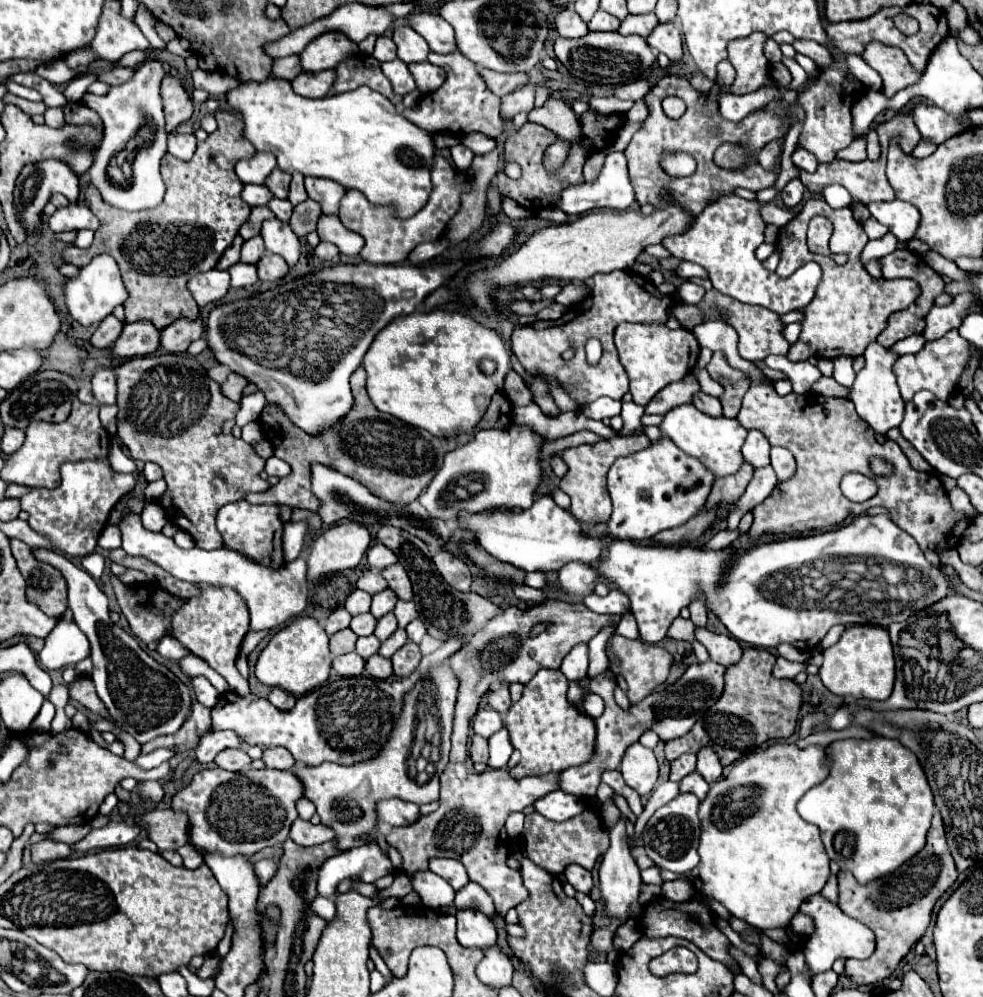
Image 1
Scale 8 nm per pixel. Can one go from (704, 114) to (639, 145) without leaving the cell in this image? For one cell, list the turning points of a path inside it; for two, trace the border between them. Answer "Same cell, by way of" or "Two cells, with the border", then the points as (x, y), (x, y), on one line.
Same cell, by way of (672, 124)

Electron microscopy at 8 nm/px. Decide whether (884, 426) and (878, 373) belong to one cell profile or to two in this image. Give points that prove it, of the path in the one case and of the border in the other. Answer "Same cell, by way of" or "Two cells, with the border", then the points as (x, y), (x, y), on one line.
Same cell, by way of (882, 424)

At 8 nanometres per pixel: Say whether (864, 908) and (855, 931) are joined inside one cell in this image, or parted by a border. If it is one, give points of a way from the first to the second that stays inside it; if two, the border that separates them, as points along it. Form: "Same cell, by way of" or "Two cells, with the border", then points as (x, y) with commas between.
Two cells, with the border (837, 904), (840, 910), (845, 912), (850, 918), (863, 922), (868, 928), (872, 929), (872, 932), (875, 932), (874, 952)

